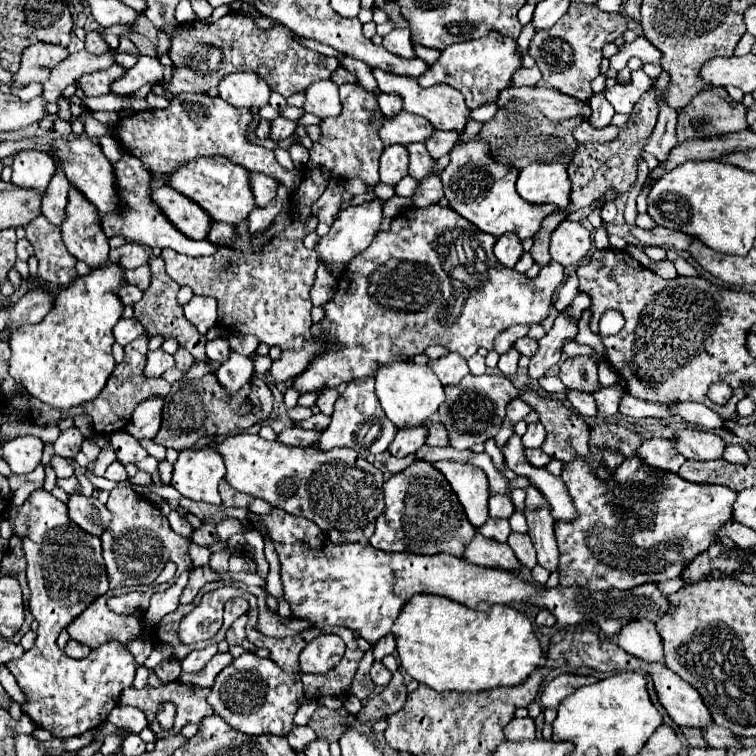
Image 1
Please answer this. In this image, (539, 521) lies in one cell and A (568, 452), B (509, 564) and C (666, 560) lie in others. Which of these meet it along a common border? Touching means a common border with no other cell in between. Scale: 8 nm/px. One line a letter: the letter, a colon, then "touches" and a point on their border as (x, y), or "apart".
A: apart
B: apart
C: touches (557, 545)

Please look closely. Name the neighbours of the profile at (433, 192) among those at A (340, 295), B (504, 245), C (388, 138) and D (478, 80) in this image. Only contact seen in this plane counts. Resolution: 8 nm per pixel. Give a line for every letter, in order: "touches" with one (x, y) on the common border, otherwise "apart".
A: touches (424, 206)
B: apart
C: apart
D: apart

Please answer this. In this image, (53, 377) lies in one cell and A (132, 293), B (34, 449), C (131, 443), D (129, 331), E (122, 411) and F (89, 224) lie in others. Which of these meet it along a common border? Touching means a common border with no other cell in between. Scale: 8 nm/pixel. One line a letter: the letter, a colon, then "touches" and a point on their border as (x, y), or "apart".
A: touches (117, 295)
B: apart
C: apart
D: touches (112, 329)
E: touches (102, 387)
F: touches (100, 265)

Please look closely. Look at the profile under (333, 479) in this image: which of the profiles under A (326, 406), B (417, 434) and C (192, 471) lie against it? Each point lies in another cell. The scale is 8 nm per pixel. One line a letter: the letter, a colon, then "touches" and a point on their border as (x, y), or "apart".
A: apart
B: apart
C: touches (222, 459)

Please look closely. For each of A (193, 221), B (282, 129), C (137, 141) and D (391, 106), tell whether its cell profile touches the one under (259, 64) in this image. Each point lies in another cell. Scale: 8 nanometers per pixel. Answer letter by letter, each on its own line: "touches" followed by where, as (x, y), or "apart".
A: apart
B: apart
C: touches (190, 92)
D: apart

